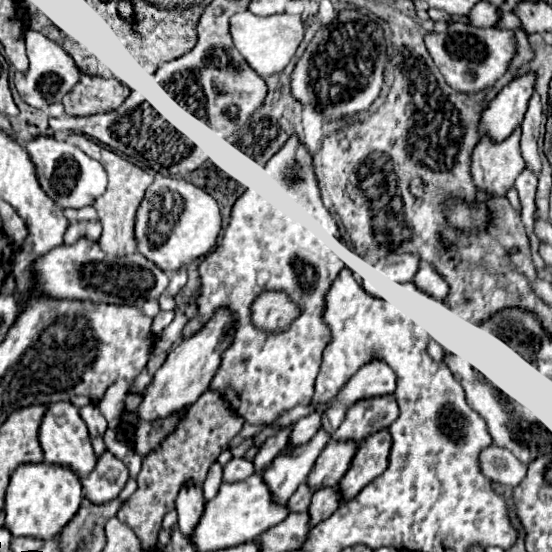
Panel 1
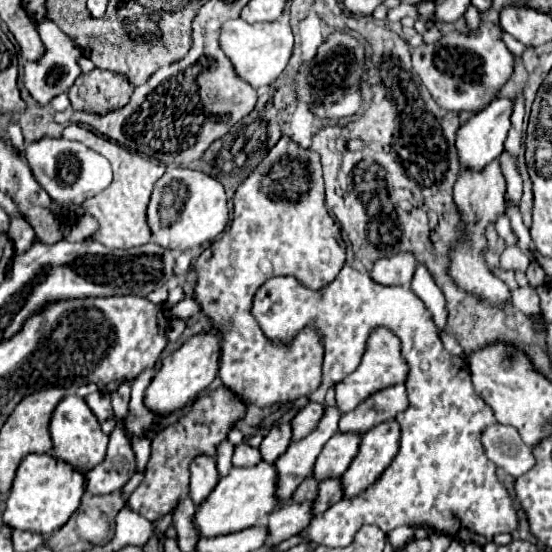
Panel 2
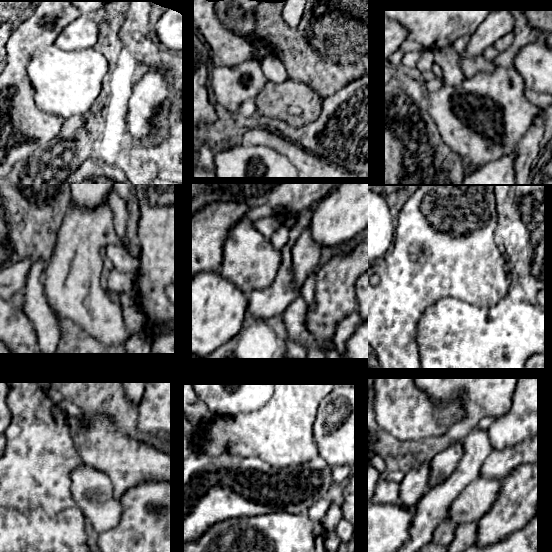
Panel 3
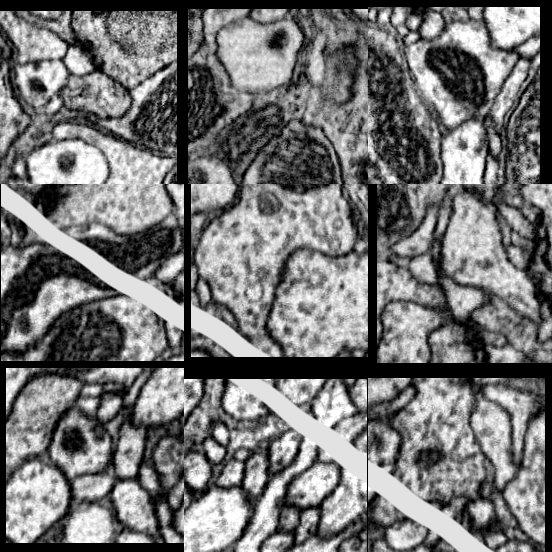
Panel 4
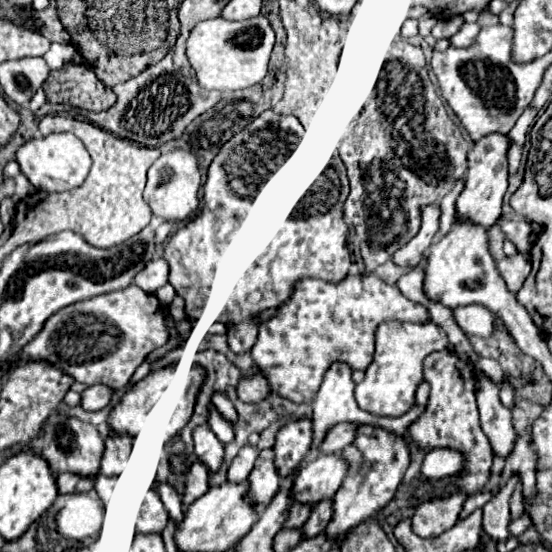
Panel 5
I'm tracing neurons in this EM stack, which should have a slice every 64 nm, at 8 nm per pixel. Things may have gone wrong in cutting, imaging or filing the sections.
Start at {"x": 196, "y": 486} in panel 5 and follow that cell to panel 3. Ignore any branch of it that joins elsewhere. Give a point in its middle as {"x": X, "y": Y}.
{"x": 348, "y": 325}

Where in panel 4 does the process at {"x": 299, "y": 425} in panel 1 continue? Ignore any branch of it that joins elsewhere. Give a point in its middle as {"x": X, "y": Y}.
{"x": 282, "y": 453}

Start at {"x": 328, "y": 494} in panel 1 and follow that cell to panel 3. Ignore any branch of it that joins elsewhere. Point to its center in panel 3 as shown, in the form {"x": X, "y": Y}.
{"x": 465, "y": 536}

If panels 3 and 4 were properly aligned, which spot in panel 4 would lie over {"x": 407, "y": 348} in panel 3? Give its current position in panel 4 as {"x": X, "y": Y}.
{"x": 261, "y": 302}

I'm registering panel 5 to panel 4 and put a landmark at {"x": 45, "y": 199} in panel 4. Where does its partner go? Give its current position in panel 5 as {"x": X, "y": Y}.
{"x": 30, "y": 210}

